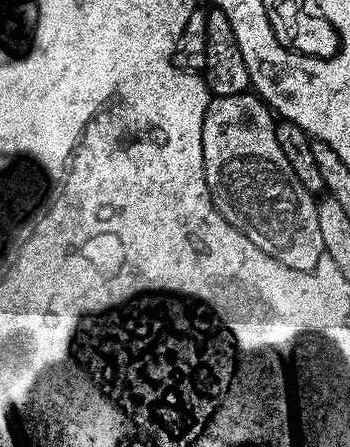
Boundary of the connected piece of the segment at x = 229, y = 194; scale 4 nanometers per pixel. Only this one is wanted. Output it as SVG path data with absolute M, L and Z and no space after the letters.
M253 93L211 98L204 125L204 177L214 208L256 249L268 253L280 265L297 271L313 271L324 254L315 196L292 173L280 141L276 141L275 116Z

